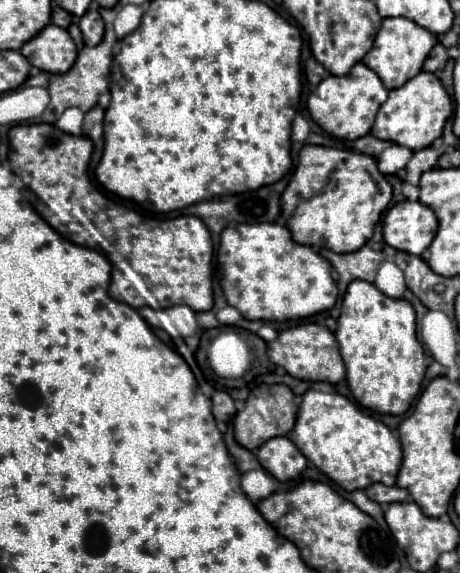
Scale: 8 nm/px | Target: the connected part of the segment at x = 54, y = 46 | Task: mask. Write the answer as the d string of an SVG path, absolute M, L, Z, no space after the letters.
M47 24L31 42L21 46L21 54L43 72L63 74L73 66L77 46L65 28Z

